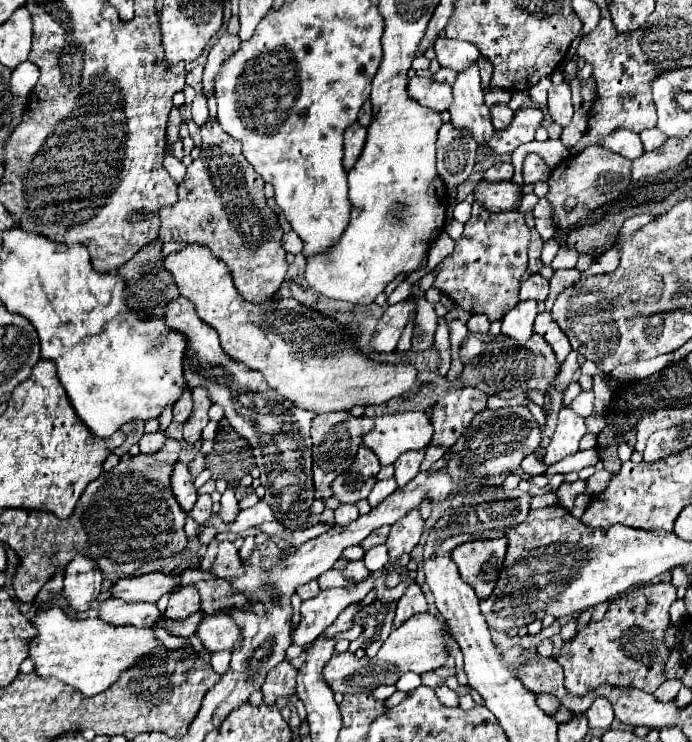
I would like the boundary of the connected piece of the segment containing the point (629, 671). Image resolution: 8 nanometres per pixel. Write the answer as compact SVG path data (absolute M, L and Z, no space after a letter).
M648 583L614 599L604 619L590 621L576 637L578 619L570 619L562 625L560 635L566 643L560 647L556 661L564 669L566 689L574 695L584 695L590 689L608 683L616 687L632 685L652 693L664 681L662 671L670 653L664 647L662 637L670 625L668 609L674 599L676 589L670 583Z

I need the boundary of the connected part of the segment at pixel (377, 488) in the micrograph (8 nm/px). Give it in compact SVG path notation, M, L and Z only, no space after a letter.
M394 477L378 481L378 483L374 485L374 489L370 491L370 495L368 495L368 503L370 503L372 507L376 507L376 505L378 505L384 497L388 497L394 489L396 489L396 479L394 479Z

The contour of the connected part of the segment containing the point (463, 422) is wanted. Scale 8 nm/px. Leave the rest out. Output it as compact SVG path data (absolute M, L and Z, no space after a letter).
M462 387L444 395L433 407L430 421L434 428L432 445L450 447L460 437L462 429L470 425L472 417L486 409L488 395L474 387Z

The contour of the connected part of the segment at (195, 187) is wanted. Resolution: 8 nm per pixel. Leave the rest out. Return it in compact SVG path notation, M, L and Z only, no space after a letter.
M214 117L200 127L200 135L200 157L186 169L186 177L178 187L178 203L160 213L158 239L162 243L186 241L208 247L216 259L226 261L234 287L244 299L252 303L272 299L286 277L288 263L276 213L266 205L264 181L246 163L242 145L230 139Z

